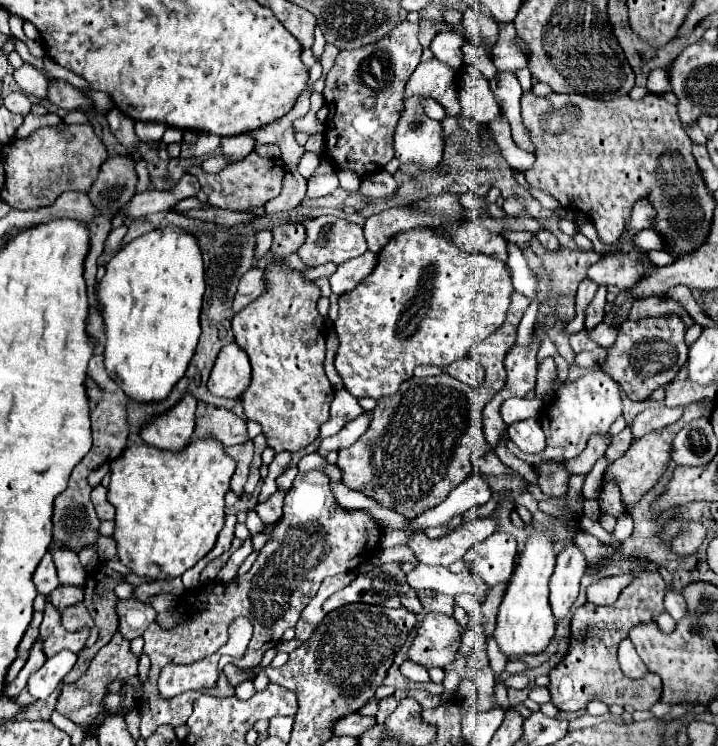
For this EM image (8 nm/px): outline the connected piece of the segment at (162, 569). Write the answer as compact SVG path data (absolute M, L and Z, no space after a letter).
M215 437L191 439L181 451L167 451L147 443L131 445L127 451L111 461L109 503L115 505L115 533L121 563L129 565L137 575L183 575L193 567L217 541L225 519L225 493L231 489L229 481L235 473L235 461L225 453Z

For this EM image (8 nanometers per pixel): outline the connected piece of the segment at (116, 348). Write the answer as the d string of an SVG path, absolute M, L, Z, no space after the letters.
M181 227L171 229L173 233L165 233L165 229L153 229L123 245L121 251L107 263L107 273L99 285L107 333L105 367L117 385L139 401L159 401L169 395L171 387L183 377L201 335L199 315L205 293L203 253L195 235Z

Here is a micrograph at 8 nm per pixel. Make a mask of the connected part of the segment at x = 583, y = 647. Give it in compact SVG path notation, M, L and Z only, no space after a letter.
M635 569L631 583L621 591L613 605L585 603L573 611L569 647L563 661L549 671L551 703L559 711L583 711L589 701L603 701L605 705L631 705L637 711L649 711L661 699L661 679L645 675L643 679L629 679L623 675L617 661L617 643L629 635L639 623L651 623L663 611L665 581L659 571Z

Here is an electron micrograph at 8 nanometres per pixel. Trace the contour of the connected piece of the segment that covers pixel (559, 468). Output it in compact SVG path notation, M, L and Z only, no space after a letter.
M543 461L535 465L537 471L537 485L543 493L559 497L567 493L567 485L571 479L571 473L567 471L563 461Z

